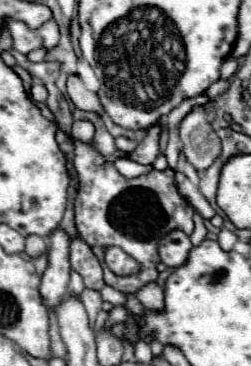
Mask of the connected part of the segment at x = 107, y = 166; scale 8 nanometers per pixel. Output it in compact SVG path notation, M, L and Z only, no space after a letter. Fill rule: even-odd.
M75 142L75 160L73 166L79 176L79 190L75 198L75 226L79 236L93 248L95 256L103 264L105 284L121 292L137 292L143 284L157 280L157 242L163 234L181 228L185 234L193 232L193 214L195 210L179 194L175 186L175 172L151 170L139 178L125 178L117 172L111 160L105 160L93 146ZM119 246L131 258L137 260L139 272L129 276L119 276L105 266L105 250Z

